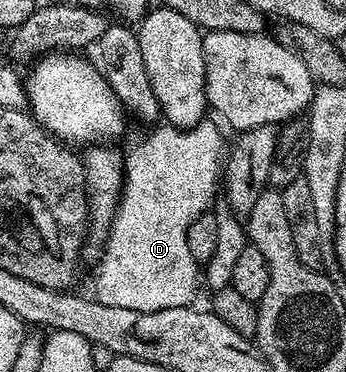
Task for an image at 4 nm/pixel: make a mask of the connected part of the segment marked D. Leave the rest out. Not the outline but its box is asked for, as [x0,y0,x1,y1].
[93,119,225,311]

